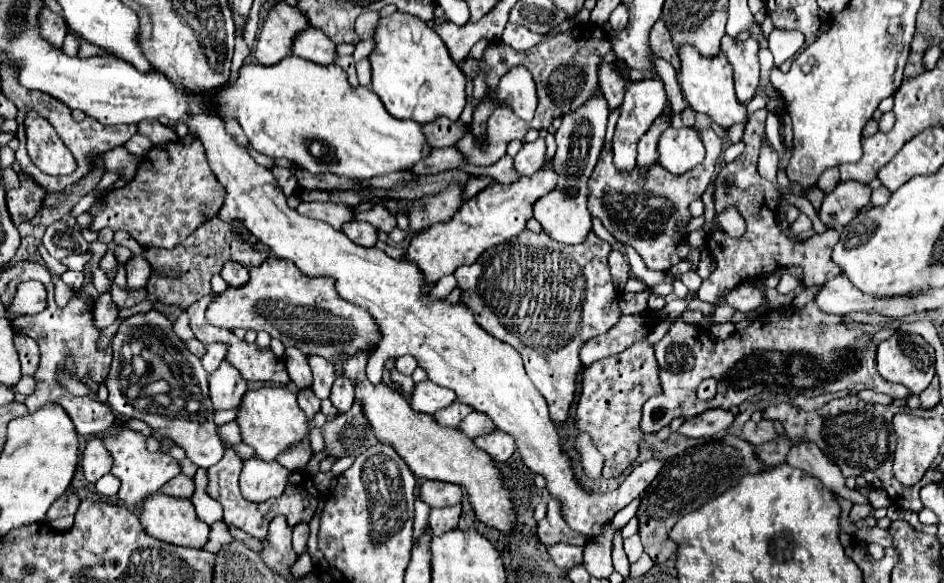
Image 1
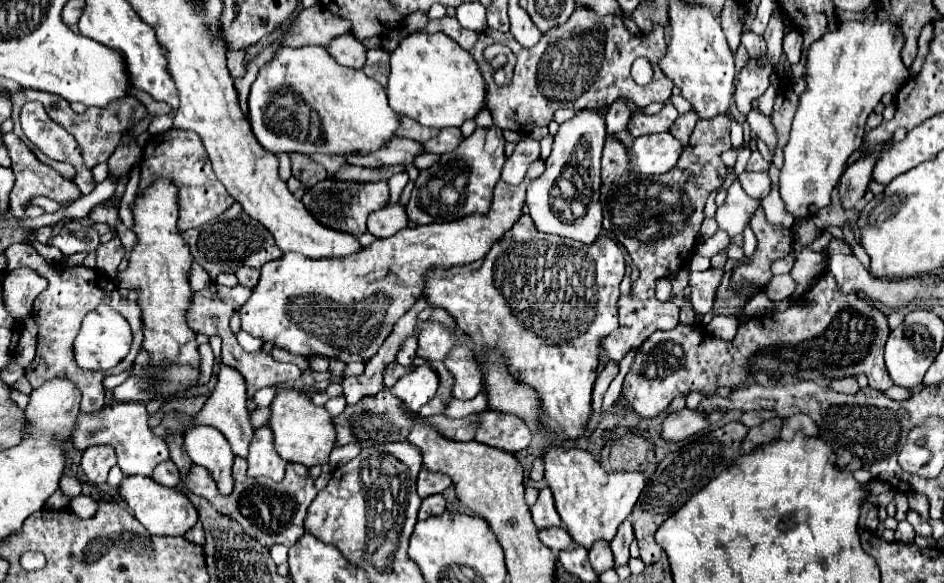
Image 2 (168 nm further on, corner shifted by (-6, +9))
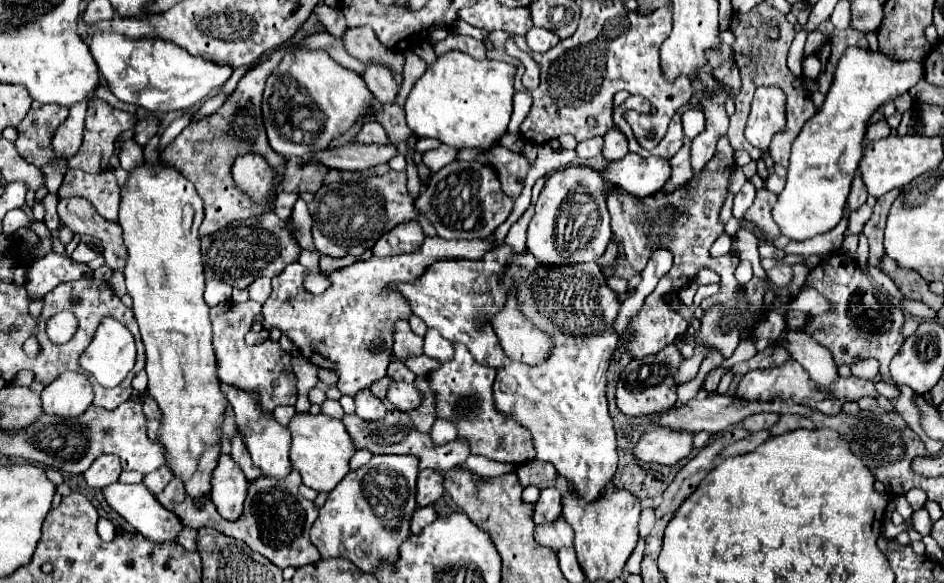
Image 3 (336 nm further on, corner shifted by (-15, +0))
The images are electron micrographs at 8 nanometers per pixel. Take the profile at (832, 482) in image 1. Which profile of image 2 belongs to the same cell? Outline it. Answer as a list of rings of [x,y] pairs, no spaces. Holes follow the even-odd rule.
[[[795,414],[795,416],[789,416],[783,420],[781,438],[791,440],[795,436],[795,432],[799,432],[799,430],[805,436],[817,436],[817,424],[807,414]]]

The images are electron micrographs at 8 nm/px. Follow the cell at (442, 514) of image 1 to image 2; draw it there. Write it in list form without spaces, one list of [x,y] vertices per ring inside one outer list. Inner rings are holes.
[[[433,494],[429,498],[425,498],[421,502],[421,508],[419,508],[419,520],[427,520],[429,516],[435,516],[435,514],[441,514],[445,510],[445,498],[441,494]]]

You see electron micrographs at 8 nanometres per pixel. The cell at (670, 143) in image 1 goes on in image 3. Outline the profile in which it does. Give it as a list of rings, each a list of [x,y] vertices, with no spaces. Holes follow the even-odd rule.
[[[628,153],[620,161],[612,161],[602,177],[608,187],[622,187],[636,197],[656,193],[672,175],[672,167],[662,157],[640,157]]]

